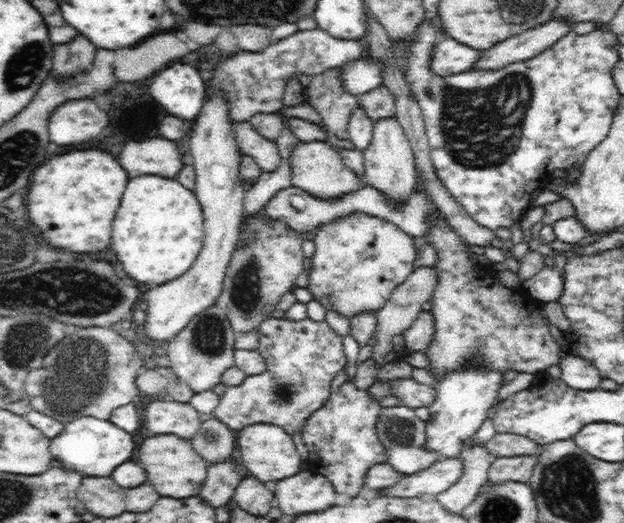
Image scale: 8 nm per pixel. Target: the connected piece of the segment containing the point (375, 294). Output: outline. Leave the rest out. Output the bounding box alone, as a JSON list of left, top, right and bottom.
[306,212,415,319]

